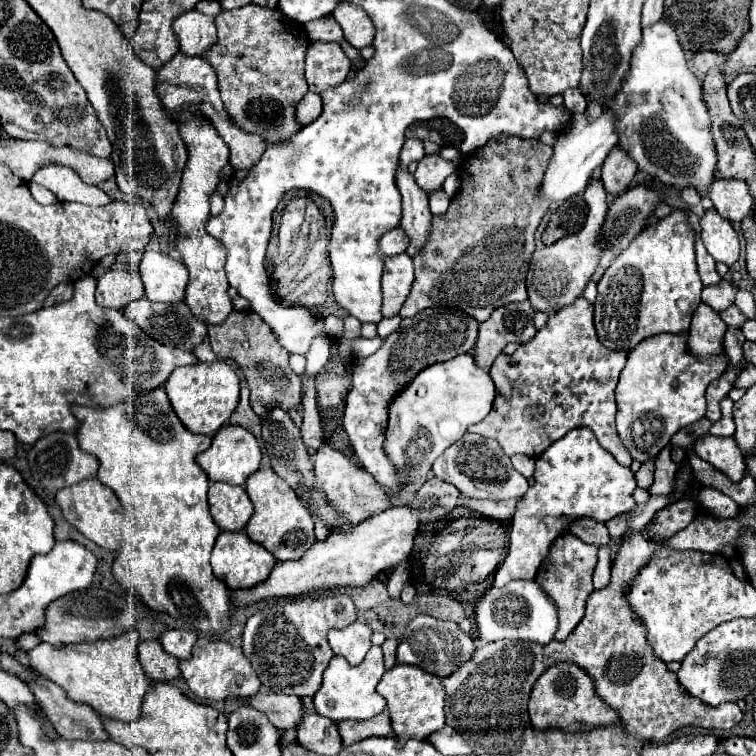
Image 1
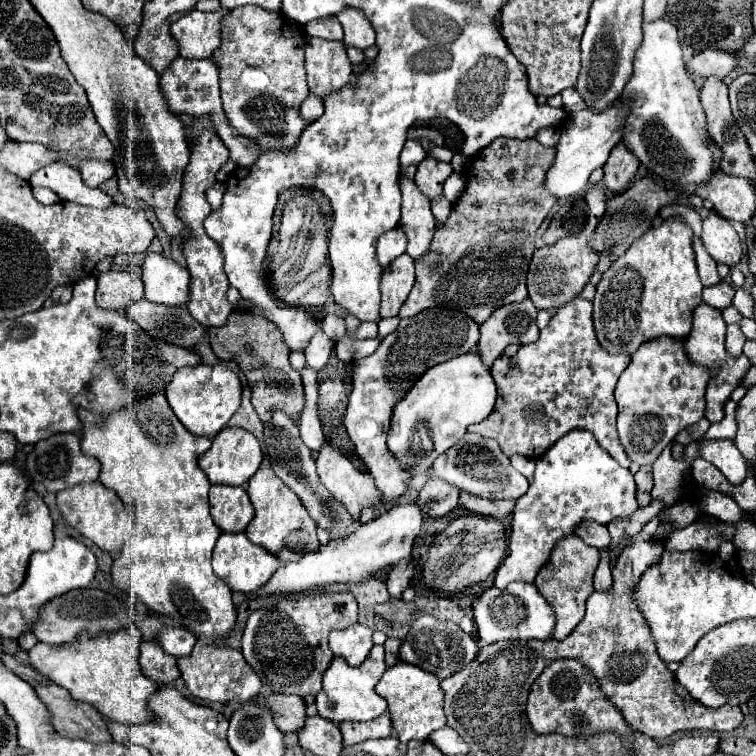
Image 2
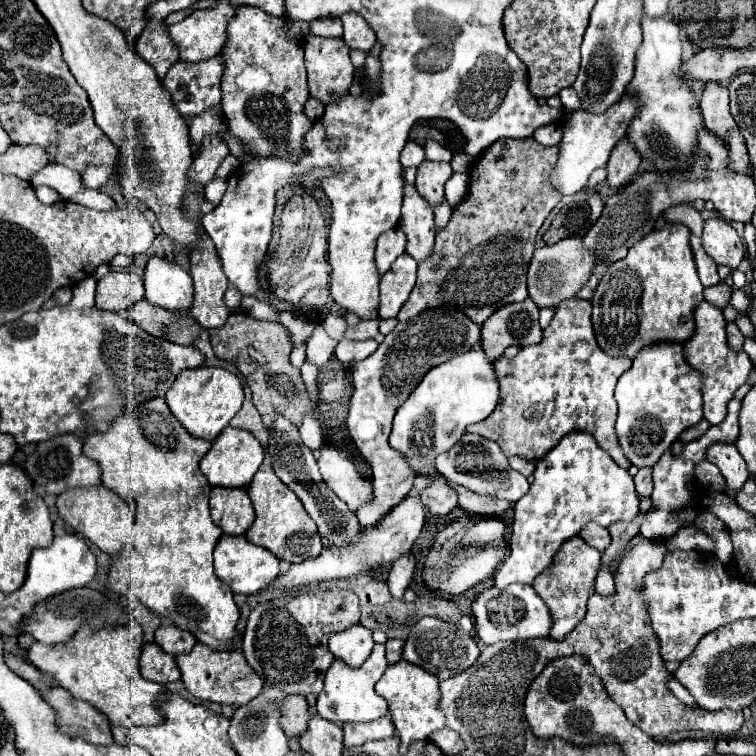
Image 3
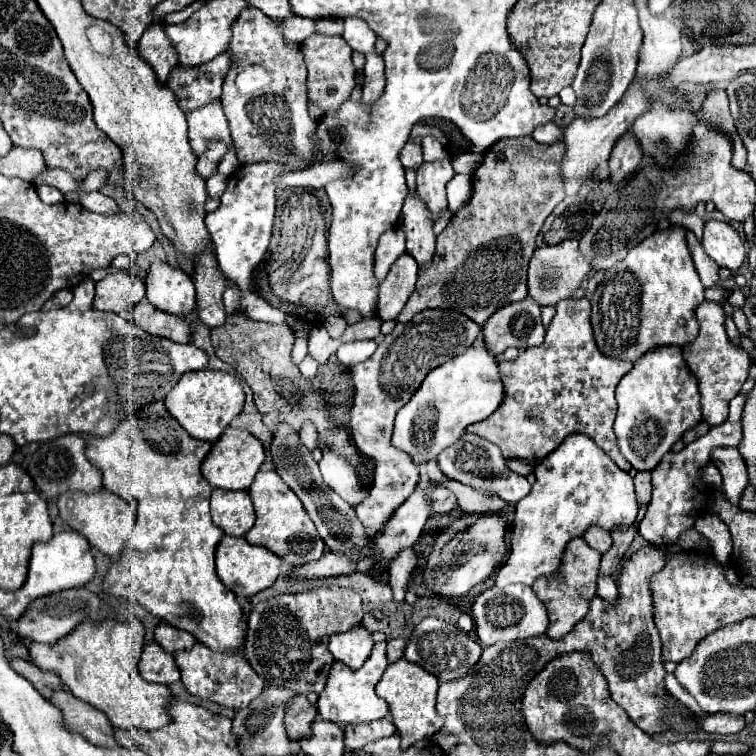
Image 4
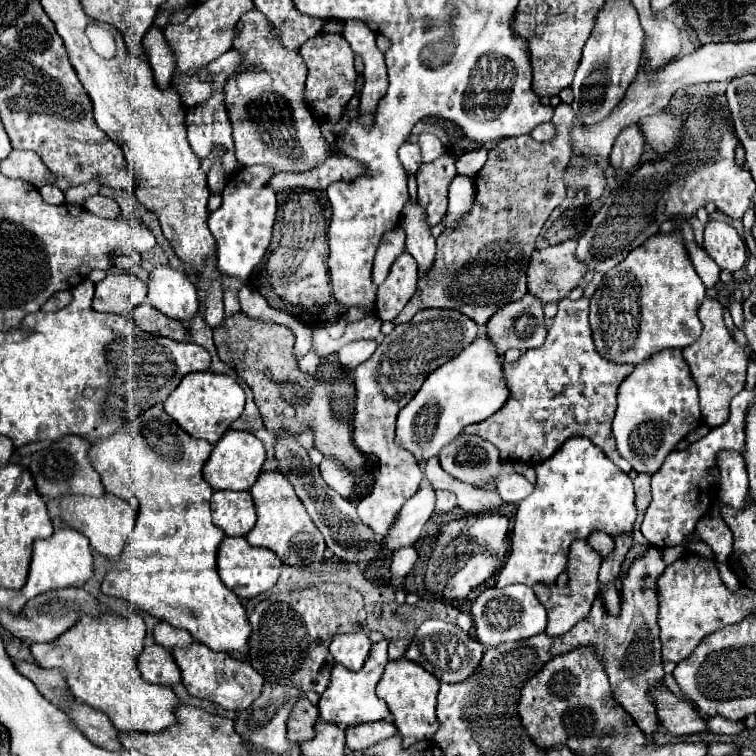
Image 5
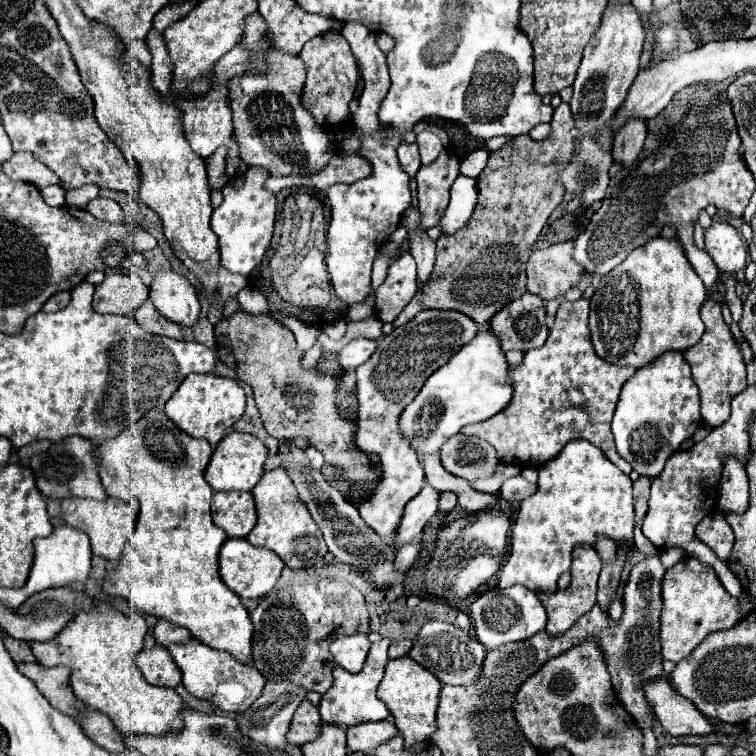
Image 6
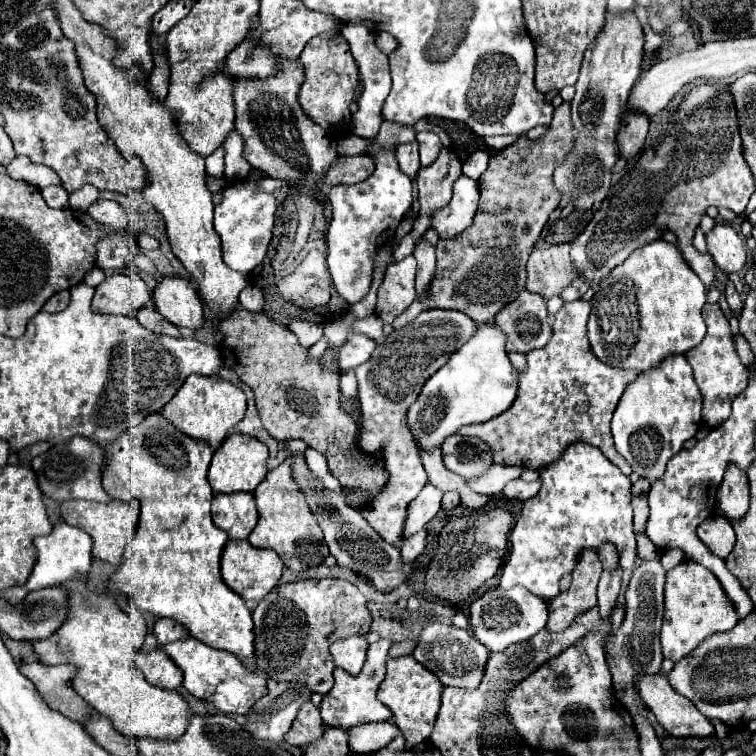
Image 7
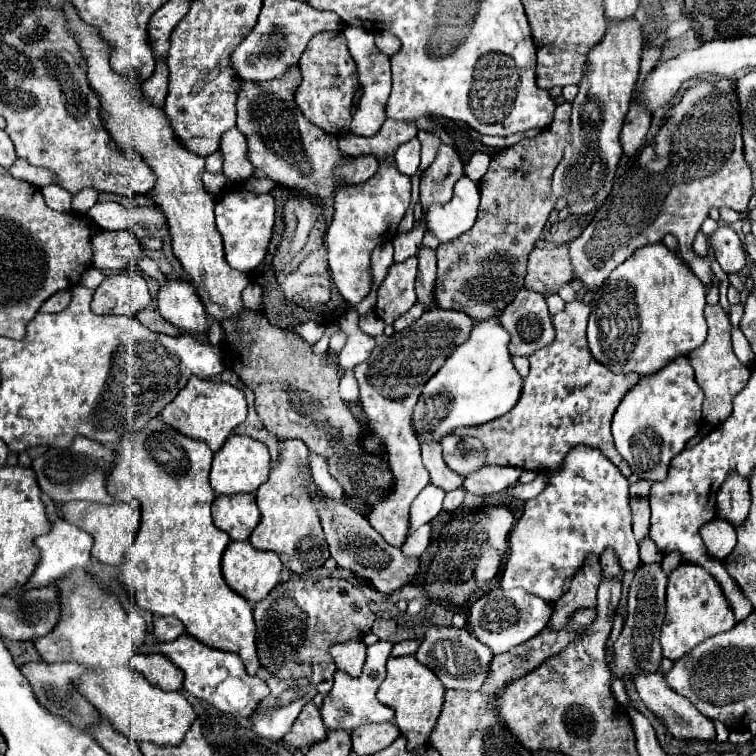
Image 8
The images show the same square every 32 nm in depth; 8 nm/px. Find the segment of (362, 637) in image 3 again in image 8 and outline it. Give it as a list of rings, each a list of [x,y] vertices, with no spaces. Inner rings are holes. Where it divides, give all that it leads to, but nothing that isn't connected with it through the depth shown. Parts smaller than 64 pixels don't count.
[[[362,638],[340,642],[330,648],[330,654],[332,654],[338,670],[348,672],[350,676],[358,676],[362,672],[362,664],[366,660],[366,644]]]

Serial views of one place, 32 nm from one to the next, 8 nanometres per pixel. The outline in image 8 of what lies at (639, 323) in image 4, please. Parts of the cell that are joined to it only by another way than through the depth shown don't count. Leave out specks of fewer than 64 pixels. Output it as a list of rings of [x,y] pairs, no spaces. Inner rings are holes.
[[[656,242],[650,246],[644,246],[640,250],[636,250],[624,264],[620,264],[612,276],[608,276],[608,280],[594,292],[594,300],[592,300],[592,312],[590,312],[590,320],[588,320],[588,344],[590,344],[590,352],[592,356],[602,362],[604,366],[608,366],[612,372],[638,372],[640,376],[652,374],[656,370],[660,370],[668,360],[676,358],[676,356],[686,356],[688,352],[696,350],[704,340],[706,340],[706,320],[704,320],[704,310],[706,306],[706,286],[698,280],[698,276],[684,264],[684,260],[678,256],[676,250],[670,250],[668,246],[664,246],[664,242]]]

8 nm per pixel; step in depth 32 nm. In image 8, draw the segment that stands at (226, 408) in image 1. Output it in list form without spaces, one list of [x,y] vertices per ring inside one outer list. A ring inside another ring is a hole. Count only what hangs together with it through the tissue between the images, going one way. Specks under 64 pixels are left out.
[[[192,376],[186,388],[162,410],[162,420],[182,432],[188,438],[206,442],[214,452],[224,444],[224,440],[232,434],[232,430],[244,422],[246,418],[246,396],[240,388],[220,382],[220,380],[200,380]]]

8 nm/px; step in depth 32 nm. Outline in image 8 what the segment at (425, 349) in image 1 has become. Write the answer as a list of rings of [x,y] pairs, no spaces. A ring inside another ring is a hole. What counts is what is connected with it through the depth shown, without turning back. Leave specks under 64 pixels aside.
[[[426,310],[404,332],[394,332],[382,344],[378,344],[370,358],[354,368],[360,386],[360,404],[366,418],[366,434],[362,446],[368,452],[384,450],[394,478],[390,492],[370,508],[366,514],[370,526],[392,546],[402,546],[408,536],[408,508],[418,492],[430,484],[430,476],[422,466],[420,442],[412,430],[410,414],[422,392],[422,386],[438,372],[444,360],[468,340],[474,320],[458,310]]]

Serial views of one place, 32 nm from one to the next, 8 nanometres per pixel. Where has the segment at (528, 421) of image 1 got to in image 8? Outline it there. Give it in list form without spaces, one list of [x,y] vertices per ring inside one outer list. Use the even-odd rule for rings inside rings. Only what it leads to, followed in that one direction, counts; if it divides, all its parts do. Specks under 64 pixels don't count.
[[[582,300],[566,304],[566,308],[554,316],[552,324],[556,328],[556,336],[552,344],[528,356],[530,374],[522,378],[522,394],[512,412],[506,412],[488,424],[454,430],[458,436],[474,436],[482,440],[488,452],[488,464],[542,472],[556,468],[570,448],[586,444],[608,456],[608,460],[616,464],[626,478],[632,474],[628,462],[614,448],[610,422],[616,406],[638,382],[638,376],[608,372],[608,368],[592,360],[586,340],[588,316],[590,306]]]

